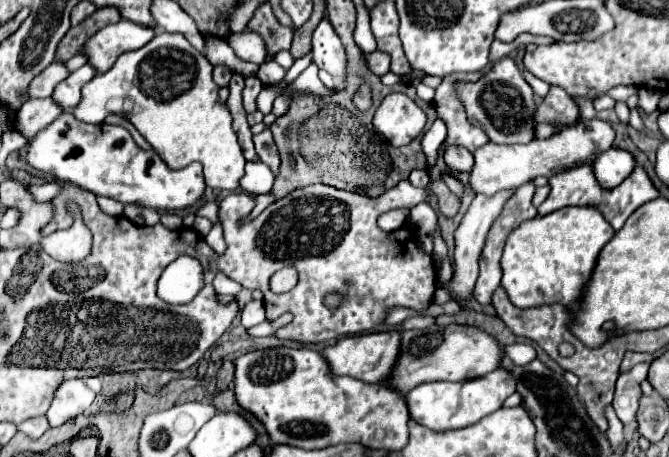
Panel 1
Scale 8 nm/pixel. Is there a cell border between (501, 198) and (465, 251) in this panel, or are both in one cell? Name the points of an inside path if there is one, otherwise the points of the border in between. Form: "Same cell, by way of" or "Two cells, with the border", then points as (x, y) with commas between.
Same cell, by way of (471, 229)

